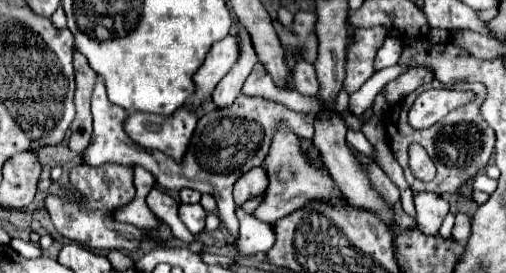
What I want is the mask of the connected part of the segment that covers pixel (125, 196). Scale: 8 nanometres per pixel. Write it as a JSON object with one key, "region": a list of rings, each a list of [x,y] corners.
{"region":[[[103,163],[95,169],[91,165],[79,165],[79,167],[71,169],[71,187],[81,197],[79,201],[59,197],[59,195],[47,195],[45,197],[45,205],[47,205],[47,211],[51,215],[51,221],[63,237],[67,237],[71,241],[79,241],[91,249],[125,249],[125,251],[137,251],[139,249],[139,241],[147,233],[133,227],[133,225],[117,223],[111,217],[111,213],[117,207],[127,205],[135,197],[133,167]]]}

